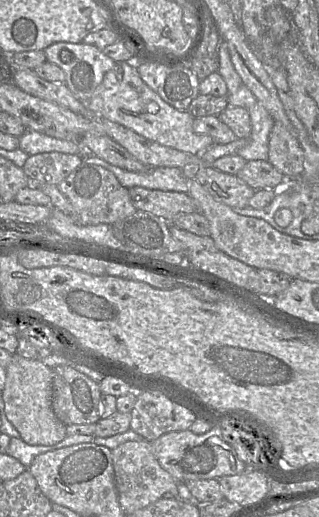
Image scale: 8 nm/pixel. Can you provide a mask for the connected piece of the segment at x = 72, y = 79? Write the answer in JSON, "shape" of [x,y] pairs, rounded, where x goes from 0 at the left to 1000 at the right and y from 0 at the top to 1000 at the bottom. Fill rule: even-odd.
{"shape":[[[176,81],[141,97],[150,120],[185,128],[204,143],[204,162],[232,188],[270,199],[320,159],[329,143],[364,120],[304,91],[254,83]],[[197,95],[229,104],[223,120],[201,122],[188,114]]]}

